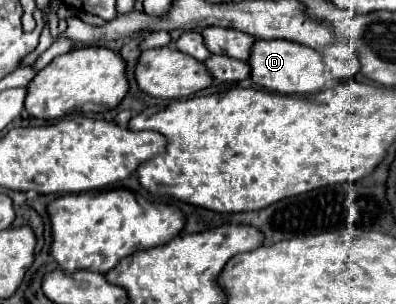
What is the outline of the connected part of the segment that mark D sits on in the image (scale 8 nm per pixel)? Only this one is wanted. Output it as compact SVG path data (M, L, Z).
M259 39L253 45L249 65L251 65L253 83L257 83L269 91L275 91L275 93L313 95L313 93L321 91L327 81L325 65L317 51L313 51L311 47L301 47L297 43L285 43L283 39L279 39L279 41Z

